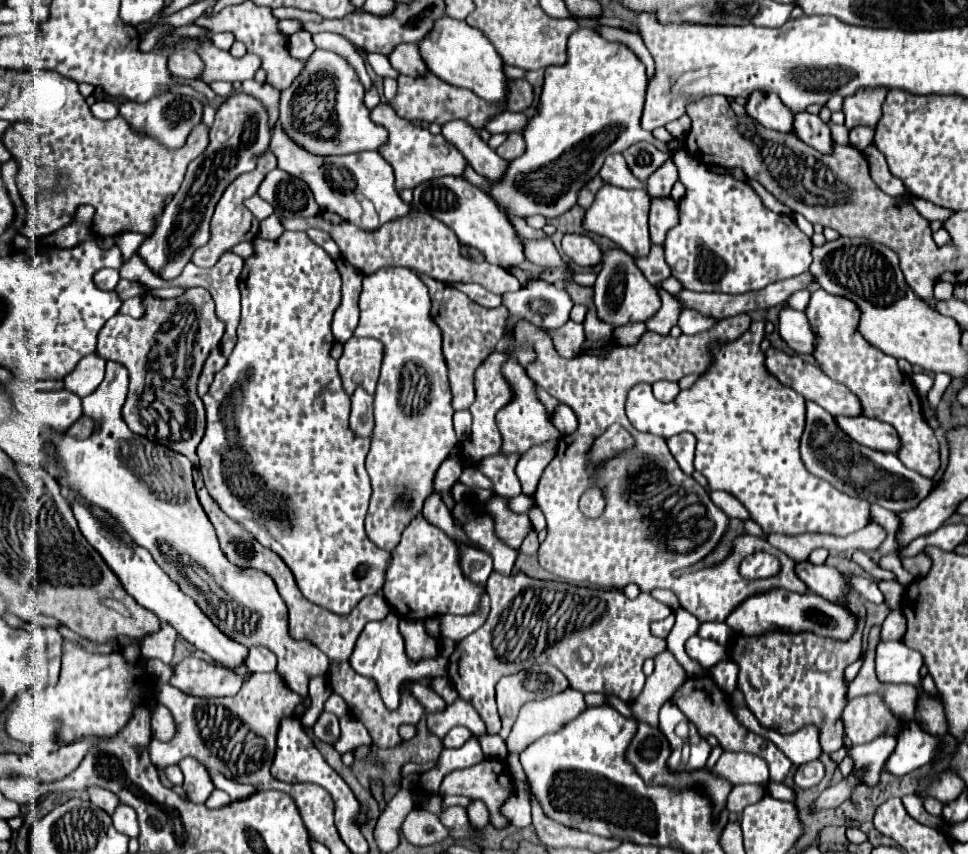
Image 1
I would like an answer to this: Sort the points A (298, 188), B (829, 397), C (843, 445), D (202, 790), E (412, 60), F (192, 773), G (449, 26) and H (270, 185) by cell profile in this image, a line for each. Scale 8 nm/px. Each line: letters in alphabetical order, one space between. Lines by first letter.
A H
B
C
D F
E
G

